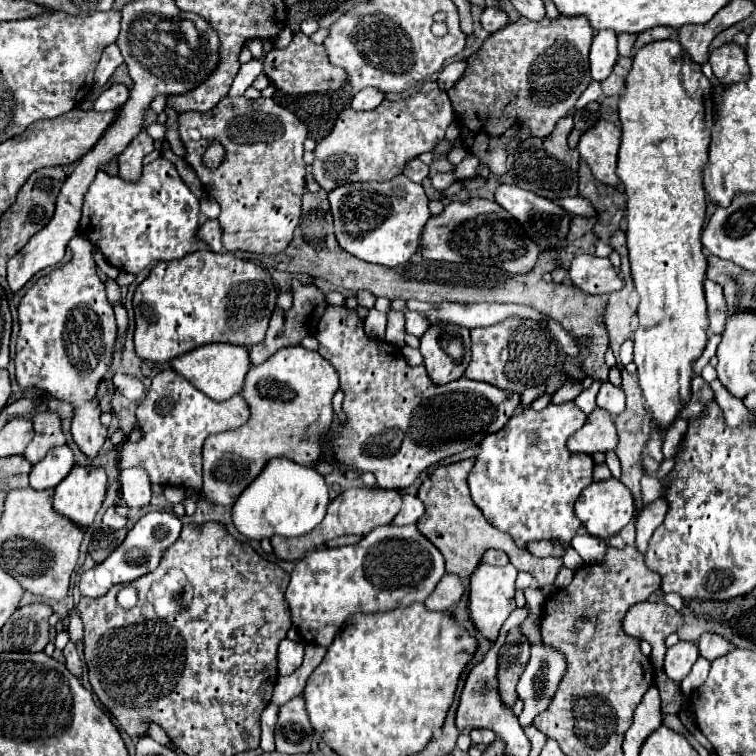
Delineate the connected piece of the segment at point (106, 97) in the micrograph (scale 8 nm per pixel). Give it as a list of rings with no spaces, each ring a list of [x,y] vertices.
[[[112,85],[110,89],[102,91],[102,95],[96,99],[94,103],[94,111],[116,111],[122,107],[122,103],[126,103],[128,99],[128,89],[124,85]]]

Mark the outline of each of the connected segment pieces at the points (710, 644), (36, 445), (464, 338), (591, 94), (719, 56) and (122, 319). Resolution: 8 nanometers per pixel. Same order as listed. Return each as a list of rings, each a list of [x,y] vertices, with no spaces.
[[[704,633],[704,635],[700,637],[698,647],[700,647],[700,655],[702,655],[704,659],[714,661],[714,659],[726,655],[726,651],[732,649],[732,643],[730,643],[728,639],[724,639],[724,637],[716,635],[716,633]]]
[[[40,411],[32,417],[34,423],[34,439],[24,451],[24,457],[36,465],[46,457],[46,451],[50,447],[60,447],[64,443],[64,433],[62,433],[62,421],[58,413],[54,411]]]
[[[428,327],[420,337],[420,353],[436,385],[456,381],[470,363],[470,331],[466,327]]]
[[[592,81],[592,83],[588,85],[588,89],[582,93],[582,97],[578,99],[576,109],[582,109],[582,107],[586,107],[590,101],[600,99],[600,95],[602,95],[602,87],[600,87],[600,83],[598,83],[598,81]]]
[[[726,43],[718,49],[714,49],[710,53],[708,63],[712,65],[714,75],[724,85],[748,81],[748,77],[750,77],[750,69],[748,69],[748,63],[746,63],[746,53],[736,43]]]
[[[118,303],[113,307],[113,309],[118,326],[116,342],[121,343],[126,337],[126,332],[128,328],[128,314],[122,303]]]

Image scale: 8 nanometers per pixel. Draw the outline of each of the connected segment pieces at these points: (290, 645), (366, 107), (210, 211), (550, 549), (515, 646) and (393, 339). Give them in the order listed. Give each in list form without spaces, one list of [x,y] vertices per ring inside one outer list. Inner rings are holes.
[[[282,639],[278,645],[278,673],[290,675],[302,665],[304,657],[304,643]]]
[[[368,87],[368,89],[362,89],[358,95],[354,95],[350,107],[356,111],[372,111],[382,103],[382,99],[384,95],[380,91],[374,91],[372,87]]]
[[[202,197],[202,199],[200,199],[200,213],[204,213],[208,219],[216,219],[216,217],[220,215],[220,207],[218,207],[216,199]]]
[[[534,541],[534,543],[528,543],[526,549],[538,557],[548,557],[548,555],[562,557],[562,545],[558,541]]]
[[[510,631],[506,643],[500,647],[500,657],[498,657],[498,693],[506,707],[512,707],[518,699],[516,683],[528,659],[530,659],[528,641],[518,631]]]
[[[388,311],[388,325],[386,325],[386,341],[402,347],[404,345],[404,313],[402,311]]]

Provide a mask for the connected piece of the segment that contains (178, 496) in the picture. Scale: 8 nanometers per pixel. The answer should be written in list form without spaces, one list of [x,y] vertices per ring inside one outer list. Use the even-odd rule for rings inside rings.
[[[165,486],[163,494],[173,505],[181,503],[186,498],[185,489],[183,487]]]

